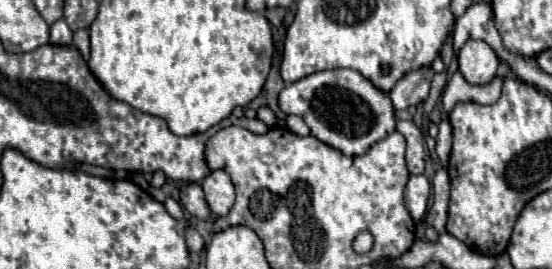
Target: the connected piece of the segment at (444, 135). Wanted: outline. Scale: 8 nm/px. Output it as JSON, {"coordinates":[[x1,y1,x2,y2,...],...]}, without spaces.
{"coordinates":[[441,121,439,135,437,135,437,155,439,155,439,161,443,167,447,165,449,151,451,151,451,125,449,125,449,121]]}

